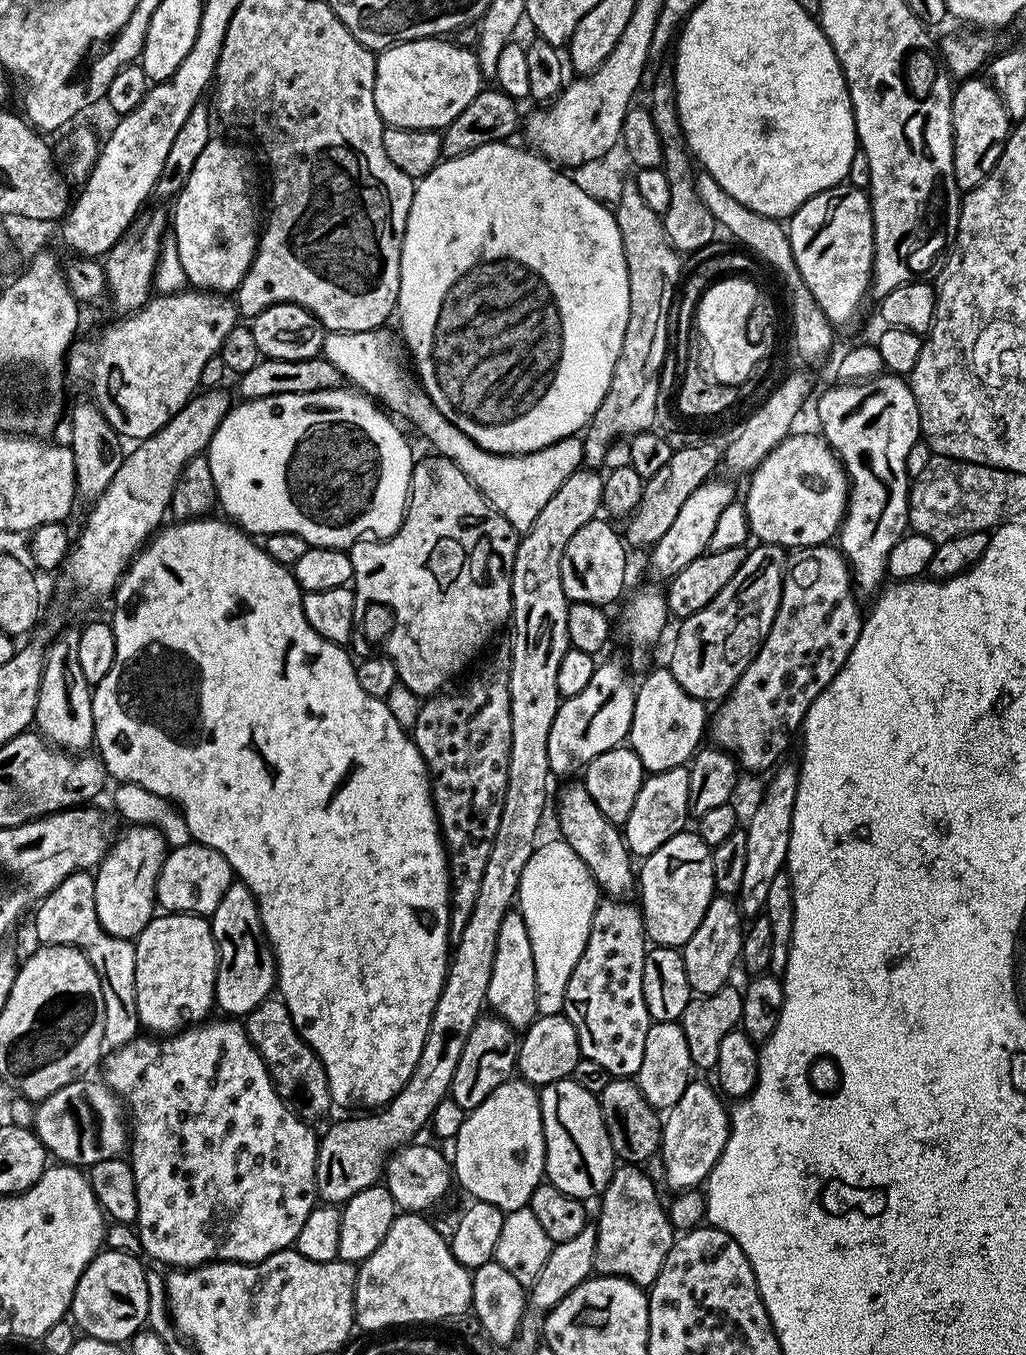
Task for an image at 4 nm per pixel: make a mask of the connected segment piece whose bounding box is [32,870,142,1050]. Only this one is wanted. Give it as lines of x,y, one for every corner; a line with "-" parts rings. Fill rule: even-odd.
91,871
75,872
44,899
34,909
36,917
32,920
32,928
36,931
36,944
57,944
76,948
94,966
98,974
98,982
102,986
102,1006
104,1007
104,1025
102,1034
104,1043
115,1050
128,1044
141,1035
142,1025
138,1018
138,1004
134,990
134,966
136,965
136,945
132,940
123,940
111,936
98,922
98,906
96,905
96,877

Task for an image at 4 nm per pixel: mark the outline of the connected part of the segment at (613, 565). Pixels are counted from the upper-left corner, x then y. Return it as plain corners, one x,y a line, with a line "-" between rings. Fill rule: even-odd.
603,518
592,519
568,541
562,554
562,590
569,601
577,604
608,606
620,596
624,588
624,575
628,572
628,556
624,553
625,541

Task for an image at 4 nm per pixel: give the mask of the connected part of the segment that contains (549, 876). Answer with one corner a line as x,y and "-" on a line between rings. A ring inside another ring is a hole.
553,838
549,844
541,843
533,852
526,870
522,870
518,911
530,930
530,946
534,946
534,974
536,975
536,1011
541,1016
563,1013
566,986
574,966
578,966
580,950
586,946
588,921
594,914
602,893
594,878
570,850
566,841

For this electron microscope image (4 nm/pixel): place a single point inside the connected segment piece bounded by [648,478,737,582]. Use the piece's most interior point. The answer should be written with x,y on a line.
689,536

